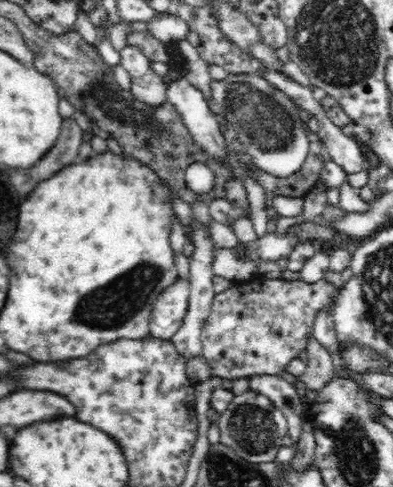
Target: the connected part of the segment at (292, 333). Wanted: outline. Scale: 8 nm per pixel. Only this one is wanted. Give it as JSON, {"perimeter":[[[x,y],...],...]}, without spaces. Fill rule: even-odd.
{"perimeter":[[[257,273],[247,283],[251,285],[239,285],[217,292],[210,304],[209,317],[201,329],[202,356],[208,361],[212,375],[231,381],[252,375],[279,375],[281,371],[286,371],[289,361],[305,349],[318,313],[321,313],[321,309],[333,307],[337,299],[337,289],[323,279],[317,283],[305,283],[301,279],[268,279]]]}

